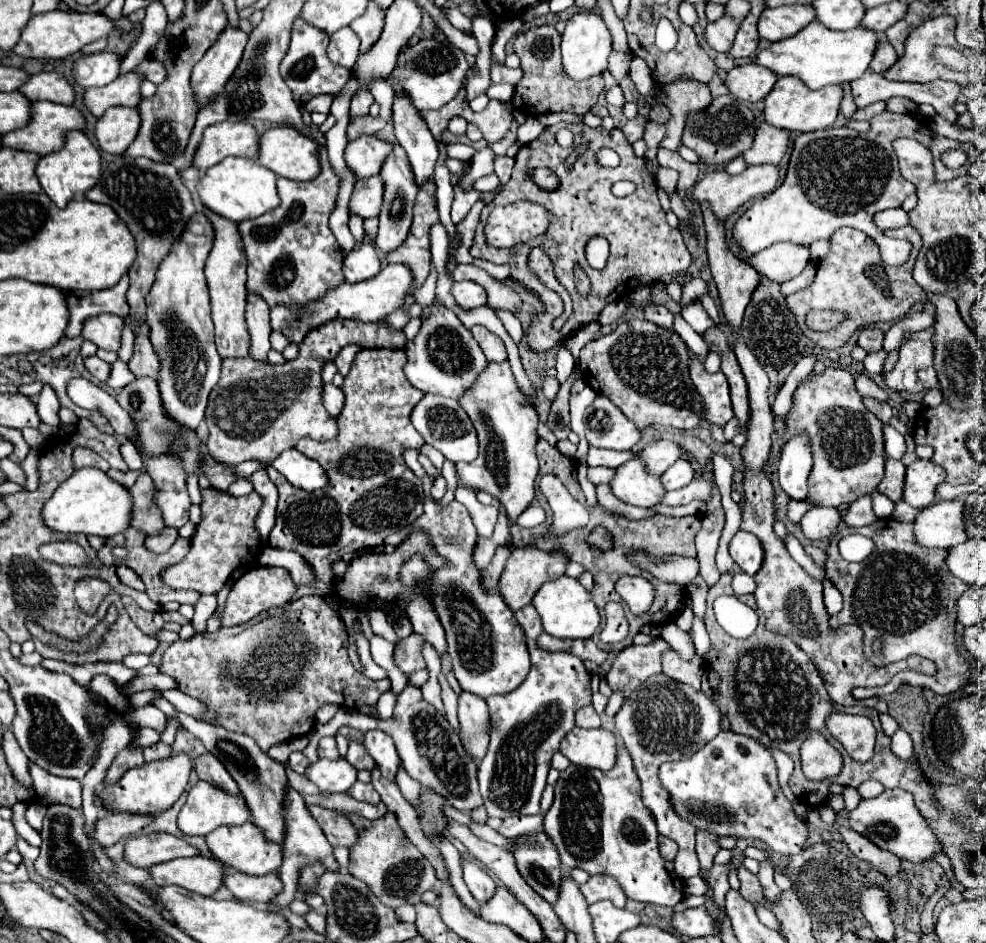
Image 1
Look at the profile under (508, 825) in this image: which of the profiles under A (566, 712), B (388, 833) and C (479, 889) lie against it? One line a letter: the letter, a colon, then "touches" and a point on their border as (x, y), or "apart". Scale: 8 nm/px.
A: touches (519, 815)
B: apart
C: apart

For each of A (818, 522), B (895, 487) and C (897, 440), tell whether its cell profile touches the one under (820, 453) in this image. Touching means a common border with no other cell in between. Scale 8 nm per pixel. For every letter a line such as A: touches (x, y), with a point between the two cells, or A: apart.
A: touches (827, 506)
B: touches (884, 473)
C: touches (883, 441)

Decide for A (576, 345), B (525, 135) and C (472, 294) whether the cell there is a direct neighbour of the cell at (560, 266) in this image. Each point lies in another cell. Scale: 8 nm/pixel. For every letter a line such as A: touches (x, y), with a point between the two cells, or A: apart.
A: touches (580, 328)
B: touches (534, 138)
C: apart

